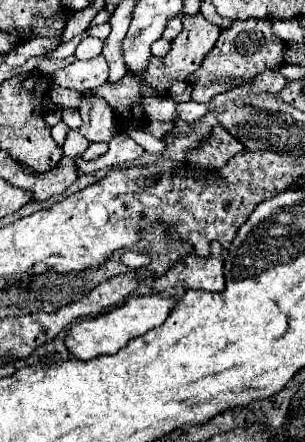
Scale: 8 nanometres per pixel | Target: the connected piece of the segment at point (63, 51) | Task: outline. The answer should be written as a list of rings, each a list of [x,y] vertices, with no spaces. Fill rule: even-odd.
[[[72,38],[70,42],[66,42],[66,44],[62,44],[62,46],[58,46],[54,52],[48,52],[44,58],[48,58],[48,60],[60,60],[60,58],[68,58],[68,56],[72,56],[74,54],[74,50],[76,50],[76,46],[78,46],[78,42],[80,42],[82,38]]]

